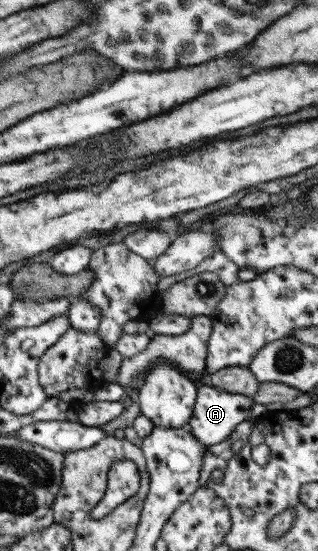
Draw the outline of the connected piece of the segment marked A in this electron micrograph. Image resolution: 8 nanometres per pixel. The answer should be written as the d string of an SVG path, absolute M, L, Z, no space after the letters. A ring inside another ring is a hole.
M202 386L196 389L195 404L191 418L185 427L189 428L193 435L203 447L211 447L224 441L235 430L235 426L245 420L255 420L260 417L266 408L263 404L257 404L246 396L226 393L218 388Z

